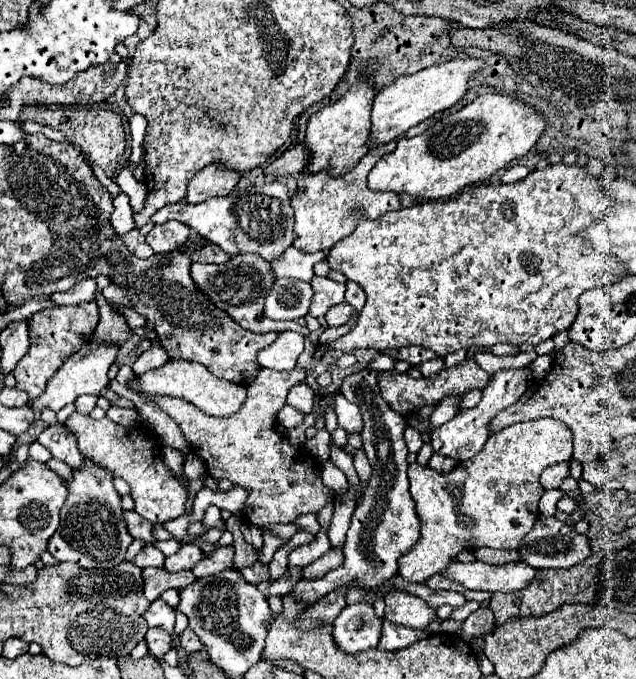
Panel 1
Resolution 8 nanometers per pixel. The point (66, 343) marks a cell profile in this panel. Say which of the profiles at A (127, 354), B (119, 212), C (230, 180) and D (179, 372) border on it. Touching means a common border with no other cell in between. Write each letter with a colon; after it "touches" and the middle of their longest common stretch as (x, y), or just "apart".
A: apart
B: apart
C: apart
D: apart

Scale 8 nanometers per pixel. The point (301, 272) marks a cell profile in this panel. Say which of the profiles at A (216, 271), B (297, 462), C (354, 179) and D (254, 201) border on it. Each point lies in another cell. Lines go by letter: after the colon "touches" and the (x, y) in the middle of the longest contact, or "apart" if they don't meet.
A: touches (272, 270)
B: apart
C: touches (304, 250)
D: touches (282, 254)

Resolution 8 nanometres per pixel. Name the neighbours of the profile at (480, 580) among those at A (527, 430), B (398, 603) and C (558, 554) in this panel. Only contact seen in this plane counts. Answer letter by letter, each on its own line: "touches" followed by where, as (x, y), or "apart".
A: touches (447, 566)
B: apart
C: touches (529, 564)

